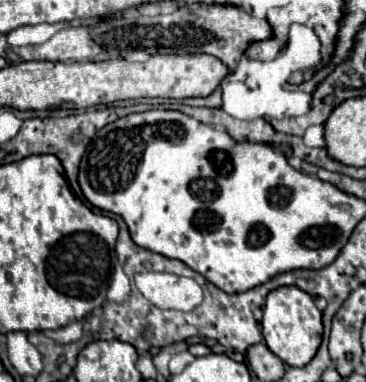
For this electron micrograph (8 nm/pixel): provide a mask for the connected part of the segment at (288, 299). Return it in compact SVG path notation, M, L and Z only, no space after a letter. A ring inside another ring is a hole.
M281 286L267 294L261 328L269 350L289 366L305 366L309 358L313 358L313 354L317 352L323 334L319 308L315 306L313 298L307 292L299 290L297 286Z

